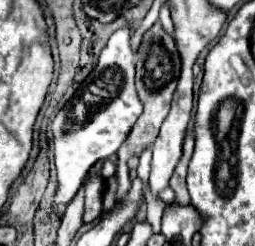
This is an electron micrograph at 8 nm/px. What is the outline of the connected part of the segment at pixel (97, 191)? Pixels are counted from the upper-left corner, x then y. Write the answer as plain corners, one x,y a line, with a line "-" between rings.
100,174
94,175
86,183
86,211
84,211
84,223
94,221
102,211
106,180

